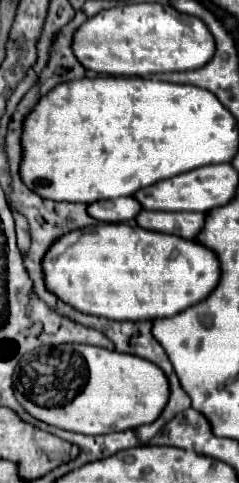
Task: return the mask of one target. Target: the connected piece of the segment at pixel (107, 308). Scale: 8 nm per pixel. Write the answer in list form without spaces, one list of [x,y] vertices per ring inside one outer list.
[[[101,224],[59,236],[43,258],[47,290],[75,310],[109,320],[171,318],[201,302],[219,284],[217,256],[179,236],[127,224]]]

